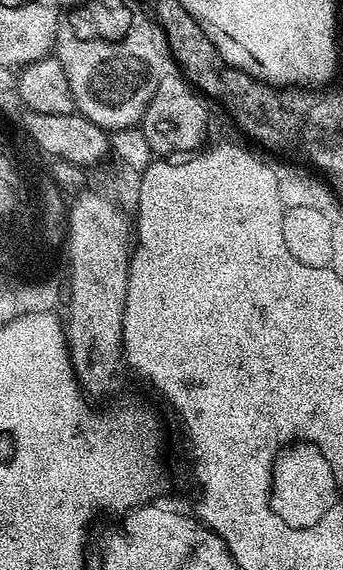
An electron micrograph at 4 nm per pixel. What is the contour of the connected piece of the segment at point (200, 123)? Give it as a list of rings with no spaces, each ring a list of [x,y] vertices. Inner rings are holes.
[[[182,76],[178,79],[167,79],[163,86],[157,87],[157,92],[153,92],[153,100],[149,100],[141,123],[152,155],[187,156],[198,151],[208,141],[207,110],[203,105],[204,99]]]

